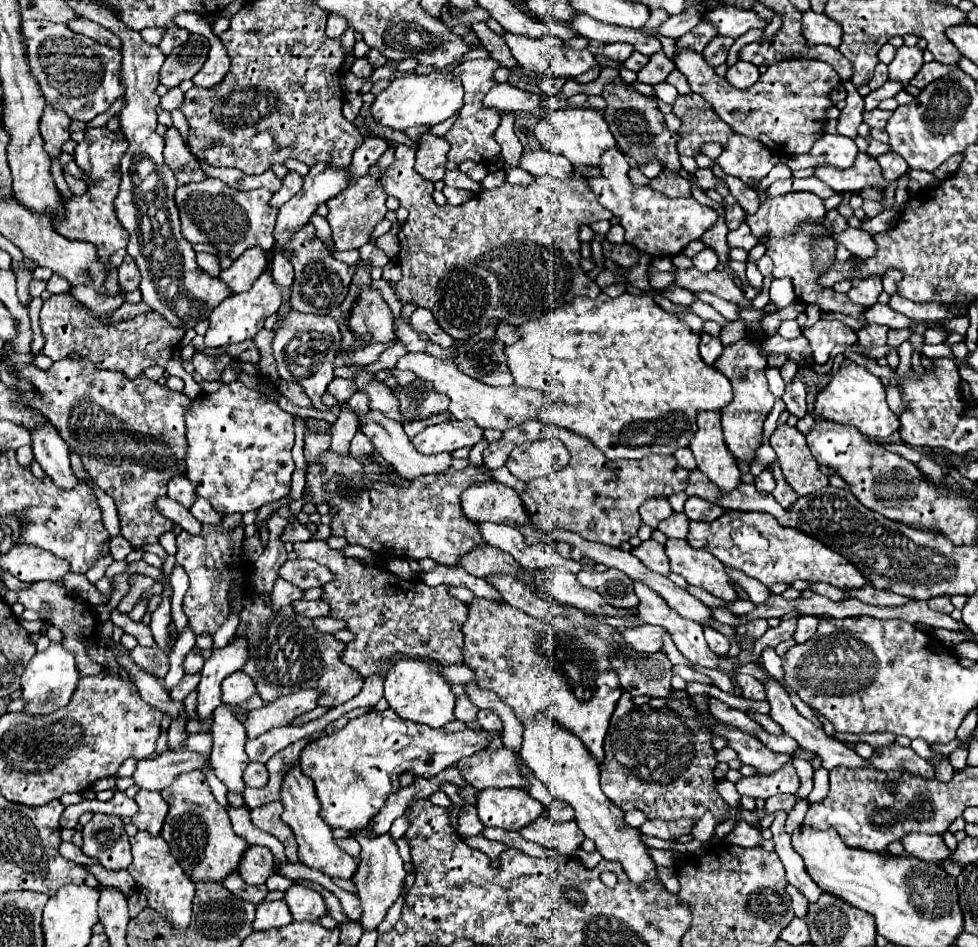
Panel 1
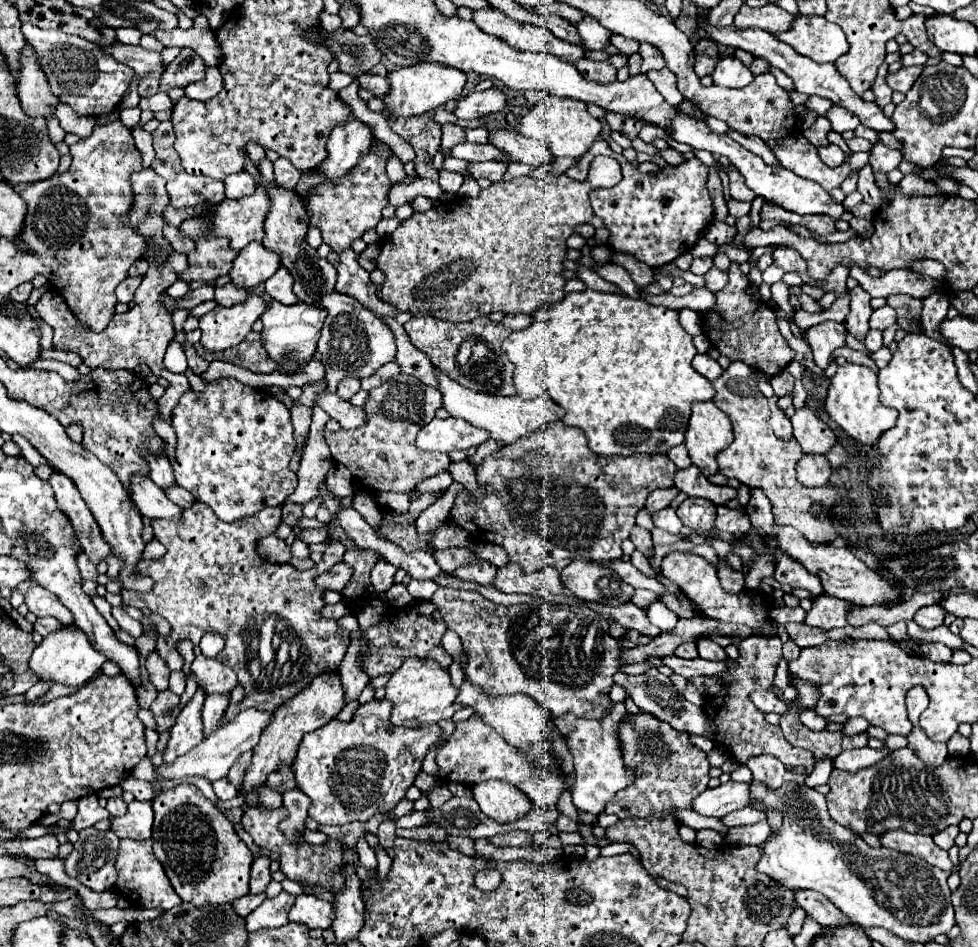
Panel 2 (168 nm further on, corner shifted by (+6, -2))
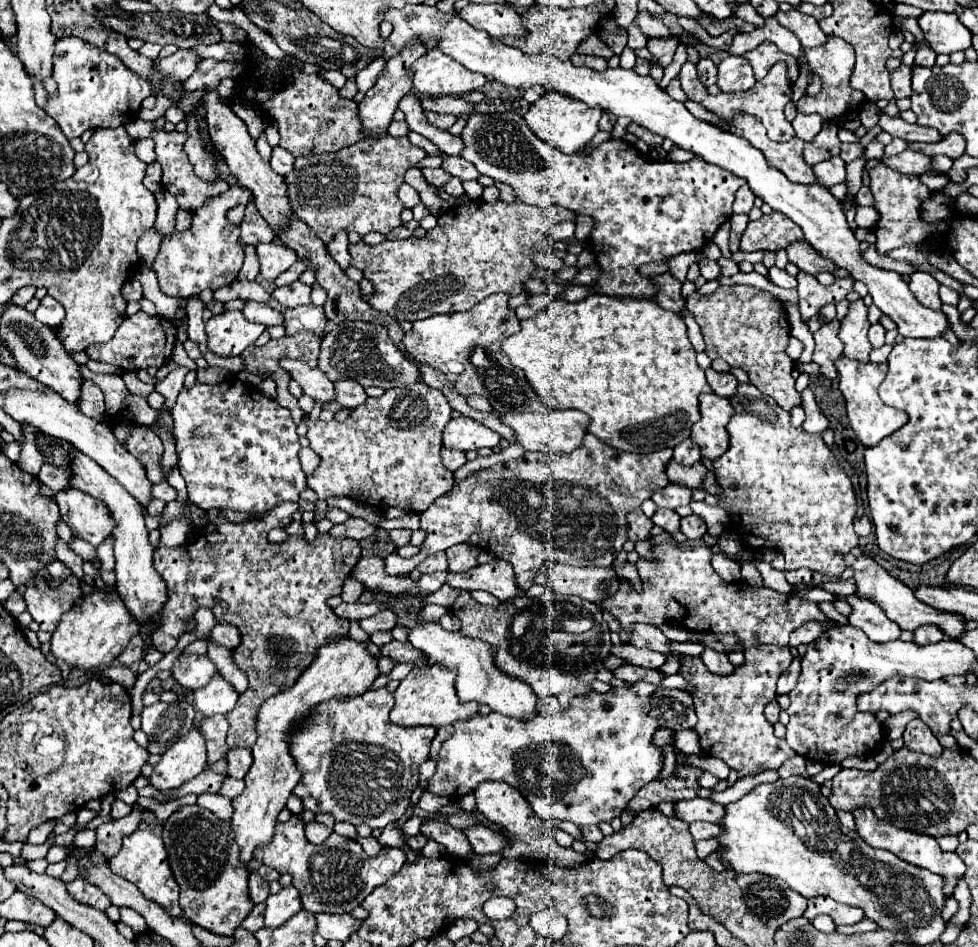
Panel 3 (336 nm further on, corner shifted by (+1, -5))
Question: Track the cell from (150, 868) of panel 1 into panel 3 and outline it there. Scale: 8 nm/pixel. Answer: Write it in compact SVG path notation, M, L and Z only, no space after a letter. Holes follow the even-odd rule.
M148 809L148 813L144 815L142 827L122 841L120 853L114 855L108 861L108 865L116 875L120 875L120 877L128 879L130 883L134 883L142 891L142 895L146 895L146 899L158 903L172 917L180 917L182 909L178 905L178 885L176 885L176 881L172 877L160 831L162 831L162 825L158 823L156 815Z

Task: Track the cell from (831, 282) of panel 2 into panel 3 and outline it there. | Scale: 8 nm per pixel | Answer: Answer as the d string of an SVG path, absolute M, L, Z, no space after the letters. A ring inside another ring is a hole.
M792 243L788 249L788 261L794 263L796 267L800 267L804 273L810 273L810 275L818 275L822 271L828 271L828 273L834 273L838 267L836 263L832 263L830 259L824 259L820 255L814 255L814 249L808 245L808 243Z

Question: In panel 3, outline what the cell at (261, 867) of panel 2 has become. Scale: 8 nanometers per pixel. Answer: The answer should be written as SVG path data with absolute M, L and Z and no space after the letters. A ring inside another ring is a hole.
M250 873L248 889L250 889L250 895L252 895L254 903L266 901L266 897L268 897L268 881L262 879L258 873Z

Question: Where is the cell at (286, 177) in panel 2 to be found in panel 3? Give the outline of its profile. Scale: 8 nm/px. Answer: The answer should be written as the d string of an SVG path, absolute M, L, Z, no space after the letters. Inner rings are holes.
M274 147L270 165L272 165L272 169L274 169L278 175L286 177L286 175L290 175L290 171L294 171L294 157L292 157L286 149Z

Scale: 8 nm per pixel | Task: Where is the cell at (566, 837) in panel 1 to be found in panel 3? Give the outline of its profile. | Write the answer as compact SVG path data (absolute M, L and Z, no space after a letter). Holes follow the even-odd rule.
M478 825L466 831L466 837L470 837L470 845L474 853L478 855L488 855L488 853L502 853L508 847L508 839L490 827Z

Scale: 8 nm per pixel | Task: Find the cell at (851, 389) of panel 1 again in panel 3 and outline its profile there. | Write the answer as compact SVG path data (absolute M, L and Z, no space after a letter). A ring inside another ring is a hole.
M840 357L836 361L836 369L838 369L838 377L840 377L840 391L846 399L846 413L848 413L848 421L850 427L854 429L854 433L858 435L858 439L870 447L876 445L880 439L892 435L894 431L898 431L904 423L906 423L906 413L898 411L894 407L888 407L882 403L882 399L878 397L878 387L886 375L886 365L880 363L858 363L846 357Z

